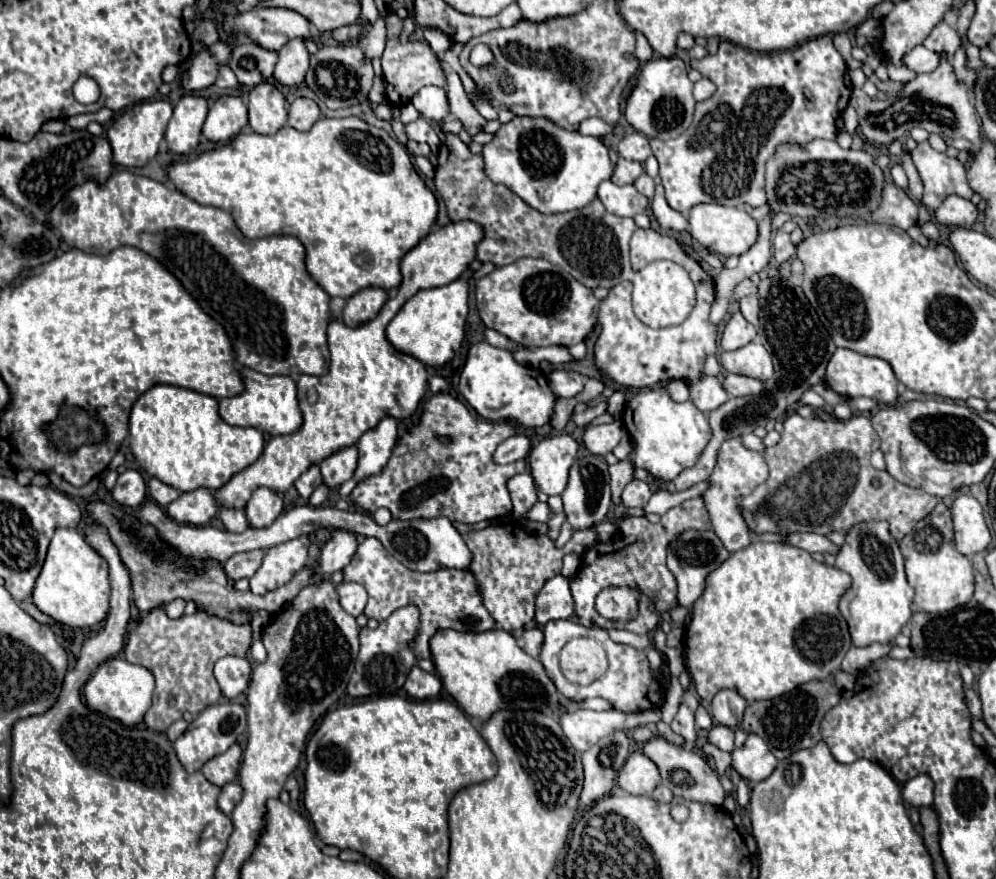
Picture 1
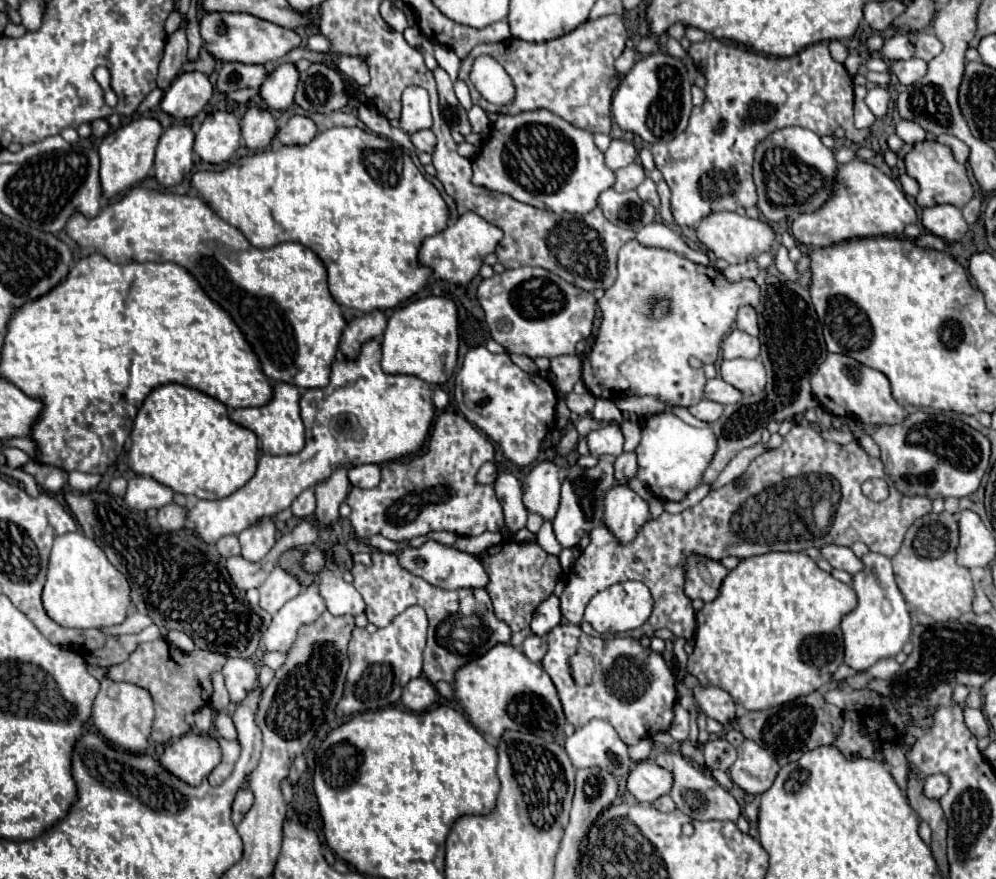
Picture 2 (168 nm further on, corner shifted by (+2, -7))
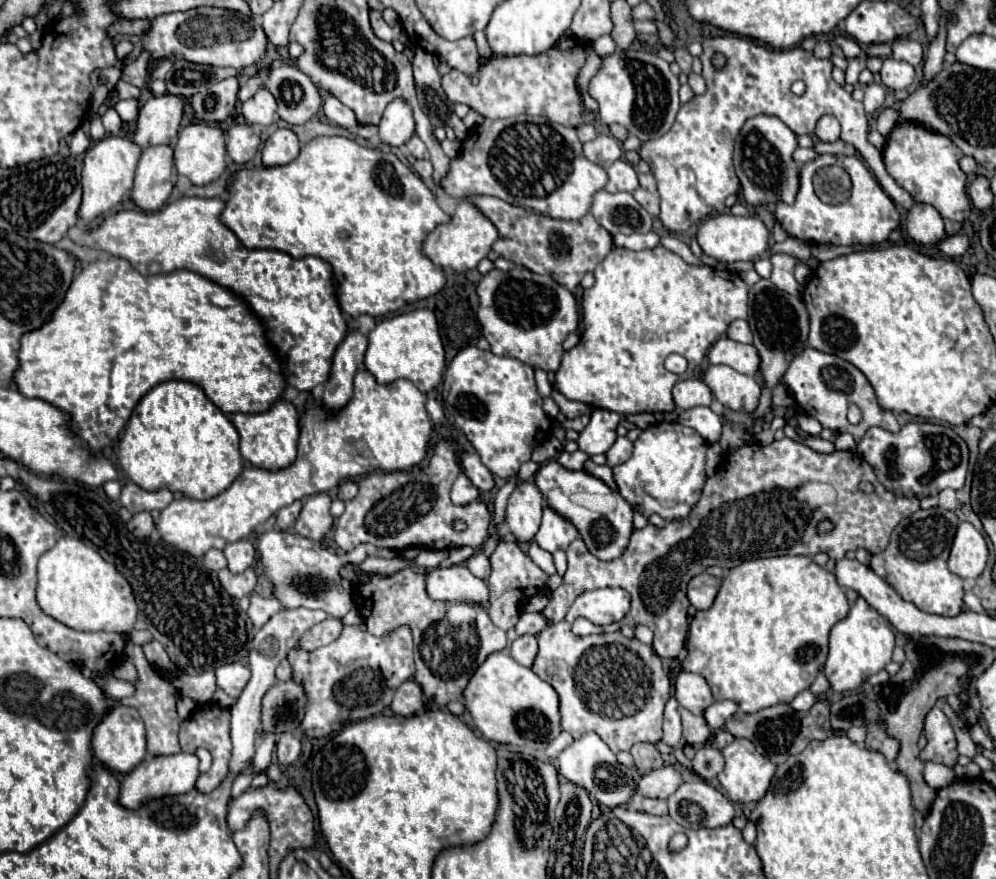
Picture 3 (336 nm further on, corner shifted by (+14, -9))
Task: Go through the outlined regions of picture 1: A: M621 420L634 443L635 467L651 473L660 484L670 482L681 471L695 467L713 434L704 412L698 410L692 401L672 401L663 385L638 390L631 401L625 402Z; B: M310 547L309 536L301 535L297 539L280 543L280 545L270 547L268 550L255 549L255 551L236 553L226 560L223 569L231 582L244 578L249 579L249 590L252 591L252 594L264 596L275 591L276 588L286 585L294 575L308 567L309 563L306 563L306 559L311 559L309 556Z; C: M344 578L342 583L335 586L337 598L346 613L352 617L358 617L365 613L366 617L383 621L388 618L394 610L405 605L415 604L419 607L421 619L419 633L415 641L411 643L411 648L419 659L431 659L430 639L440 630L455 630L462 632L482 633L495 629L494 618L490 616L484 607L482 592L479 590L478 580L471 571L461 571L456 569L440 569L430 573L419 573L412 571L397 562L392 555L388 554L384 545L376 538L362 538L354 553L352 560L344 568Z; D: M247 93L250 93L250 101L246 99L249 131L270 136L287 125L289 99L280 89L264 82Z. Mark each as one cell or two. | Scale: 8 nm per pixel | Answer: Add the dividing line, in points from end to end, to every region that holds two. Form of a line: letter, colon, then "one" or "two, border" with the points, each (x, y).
A: one
B: two, border (267, 550), (259, 568), (248, 578)
C: two, border (344, 581), (352, 580), (358, 582), (366, 591), (367, 601), (363, 612)
D: one

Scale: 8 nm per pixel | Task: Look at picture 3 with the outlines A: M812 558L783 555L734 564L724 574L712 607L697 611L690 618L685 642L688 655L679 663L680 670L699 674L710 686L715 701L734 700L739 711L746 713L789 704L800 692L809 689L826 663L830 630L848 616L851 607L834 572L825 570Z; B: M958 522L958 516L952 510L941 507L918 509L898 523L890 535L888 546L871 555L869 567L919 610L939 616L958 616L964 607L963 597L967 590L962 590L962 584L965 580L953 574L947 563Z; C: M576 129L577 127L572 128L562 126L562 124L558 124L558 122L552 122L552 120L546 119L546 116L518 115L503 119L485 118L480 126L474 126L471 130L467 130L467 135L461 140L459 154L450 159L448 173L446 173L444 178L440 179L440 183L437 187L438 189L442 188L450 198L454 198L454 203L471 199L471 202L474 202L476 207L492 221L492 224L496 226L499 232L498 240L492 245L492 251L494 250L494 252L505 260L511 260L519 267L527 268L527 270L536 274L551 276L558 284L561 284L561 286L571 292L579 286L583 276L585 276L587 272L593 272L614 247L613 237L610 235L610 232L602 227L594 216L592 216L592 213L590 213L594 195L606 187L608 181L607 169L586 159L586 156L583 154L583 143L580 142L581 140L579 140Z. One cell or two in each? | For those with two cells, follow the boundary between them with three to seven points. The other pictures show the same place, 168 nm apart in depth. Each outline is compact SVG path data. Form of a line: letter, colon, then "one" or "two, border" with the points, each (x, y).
A: one
B: one
C: two, border (470, 198), (479, 194), (493, 195), (514, 205), (558, 219), (576, 220), (589, 213)

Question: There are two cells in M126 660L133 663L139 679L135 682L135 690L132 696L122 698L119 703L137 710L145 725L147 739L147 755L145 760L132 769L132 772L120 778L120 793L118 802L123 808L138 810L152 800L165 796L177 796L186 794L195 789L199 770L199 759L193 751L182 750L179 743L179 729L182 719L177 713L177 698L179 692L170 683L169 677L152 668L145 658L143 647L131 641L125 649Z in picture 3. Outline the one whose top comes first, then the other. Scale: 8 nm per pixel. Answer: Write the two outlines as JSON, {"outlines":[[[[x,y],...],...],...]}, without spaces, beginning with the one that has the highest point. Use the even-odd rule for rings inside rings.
{"outlines":[[[[131,641],[127,643],[125,649],[126,660],[133,663],[139,679],[135,682],[135,690],[132,696],[122,698],[119,703],[137,710],[145,725],[145,735],[147,739],[147,753],[152,756],[169,756],[178,754],[182,751],[179,743],[179,729],[182,719],[177,713],[177,698],[179,692],[174,685],[170,683],[169,677],[162,672],[152,668],[145,658],[143,647],[138,646]]],[[[182,750],[178,754],[169,756],[152,756],[147,754],[145,760],[132,769],[132,772],[120,778],[120,793],[118,802],[123,808],[138,810],[142,805],[146,805],[152,800],[165,796],[177,796],[186,794],[195,789],[199,770],[199,759],[193,751],[186,754],[188,750]]]]}

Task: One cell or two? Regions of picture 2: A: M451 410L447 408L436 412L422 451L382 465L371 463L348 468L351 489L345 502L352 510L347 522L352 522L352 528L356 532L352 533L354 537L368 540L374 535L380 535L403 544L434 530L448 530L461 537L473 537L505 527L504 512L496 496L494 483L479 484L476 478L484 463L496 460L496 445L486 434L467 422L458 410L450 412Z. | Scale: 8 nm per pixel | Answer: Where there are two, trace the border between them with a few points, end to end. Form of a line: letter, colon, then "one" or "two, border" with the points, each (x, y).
A: two, border (381, 465), (380, 479), (375, 486), (370, 488), (351, 487)

